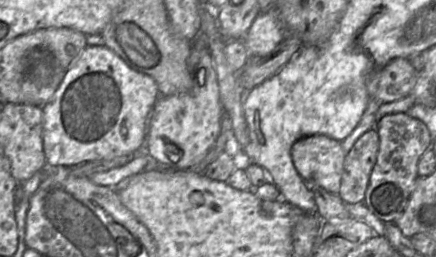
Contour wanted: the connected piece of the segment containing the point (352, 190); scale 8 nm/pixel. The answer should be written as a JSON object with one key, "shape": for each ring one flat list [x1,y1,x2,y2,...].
{"shape":[[373,128,360,136,347,153,338,194,345,203,364,202,378,151,379,135]]}

